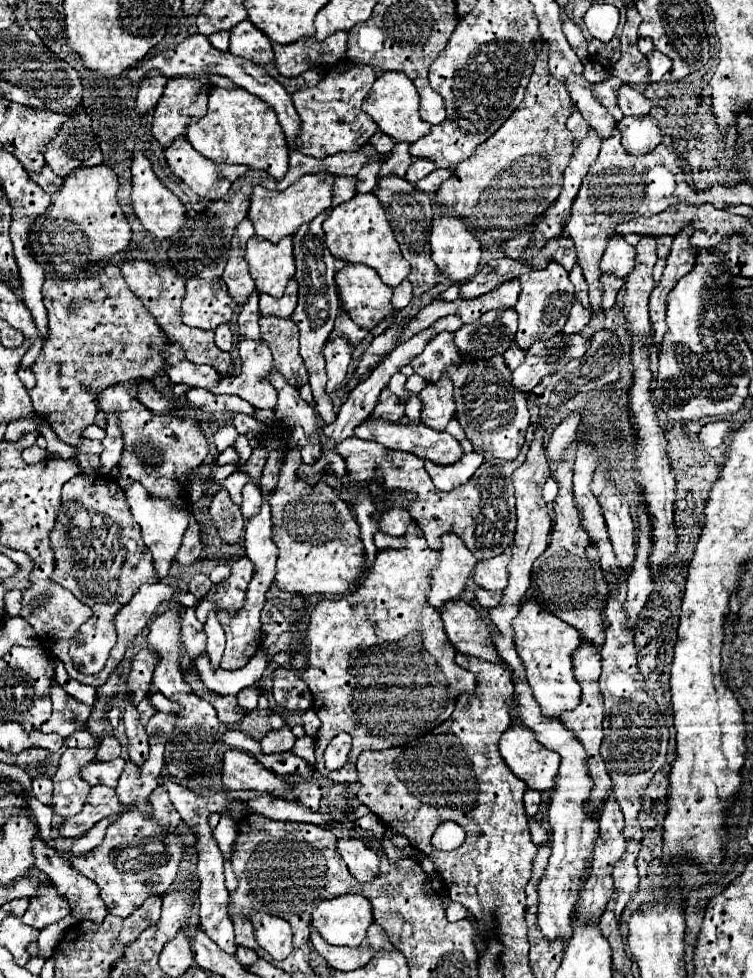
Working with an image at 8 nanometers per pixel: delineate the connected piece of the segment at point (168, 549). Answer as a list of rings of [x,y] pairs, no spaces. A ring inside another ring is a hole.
[[[134,483],[132,487],[126,489],[126,499],[128,499],[128,505],[132,509],[132,515],[136,519],[136,523],[142,527],[142,537],[144,537],[144,543],[146,547],[152,551],[154,555],[154,567],[158,571],[160,577],[164,577],[170,569],[170,563],[182,543],[182,535],[188,527],[188,519],[186,519],[186,513],[184,511],[178,511],[174,505],[166,503],[166,501],[156,501],[148,495],[148,491],[140,485],[140,483]]]

